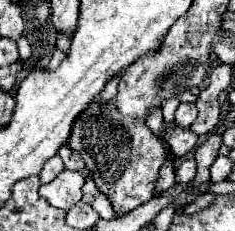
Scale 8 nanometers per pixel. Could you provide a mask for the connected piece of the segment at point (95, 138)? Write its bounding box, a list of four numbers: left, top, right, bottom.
[67,100,165,214]

